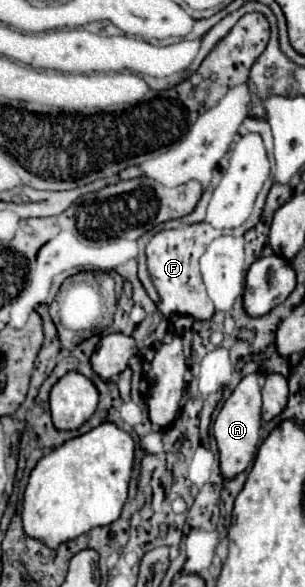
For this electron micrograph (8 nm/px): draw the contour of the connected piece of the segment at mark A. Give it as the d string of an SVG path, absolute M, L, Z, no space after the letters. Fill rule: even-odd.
M253 372L241 378L241 382L225 400L223 408L219 410L213 422L213 434L221 456L221 472L225 478L233 478L249 466L257 450L259 428L261 428L261 380L259 374Z

